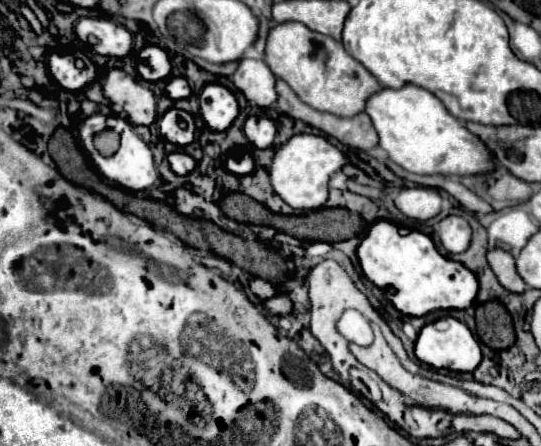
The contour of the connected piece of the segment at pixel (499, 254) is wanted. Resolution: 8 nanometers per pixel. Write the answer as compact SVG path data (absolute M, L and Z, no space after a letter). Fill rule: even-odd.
M491 249L491 251L487 251L487 261L489 261L493 273L497 275L499 283L507 291L511 291L511 293L523 293L525 291L525 281L519 277L519 273L515 269L515 259L509 251Z

